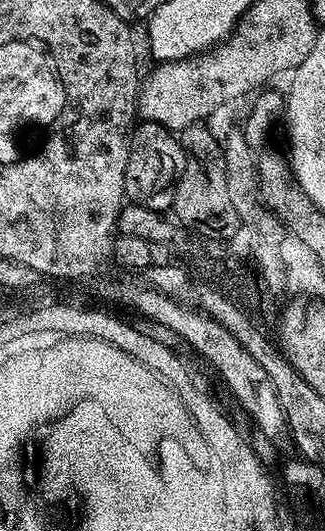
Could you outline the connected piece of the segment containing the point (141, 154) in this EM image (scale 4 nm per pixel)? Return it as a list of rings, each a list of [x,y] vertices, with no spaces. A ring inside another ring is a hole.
[[[139,122],[129,133],[127,165],[125,166],[125,196],[130,203],[140,204],[149,210],[163,214],[174,205],[173,187],[183,163],[183,150],[172,129],[164,124]]]

